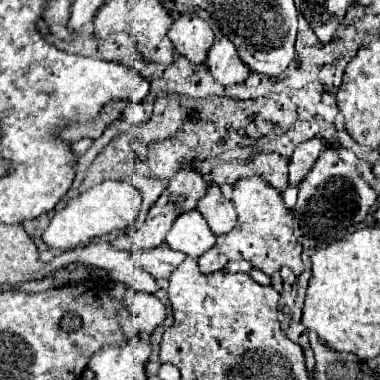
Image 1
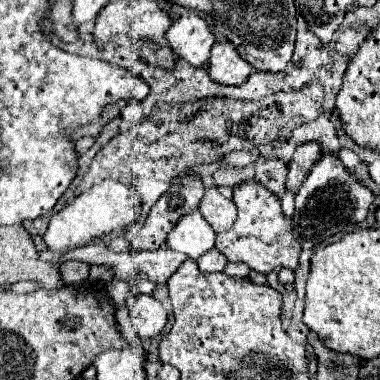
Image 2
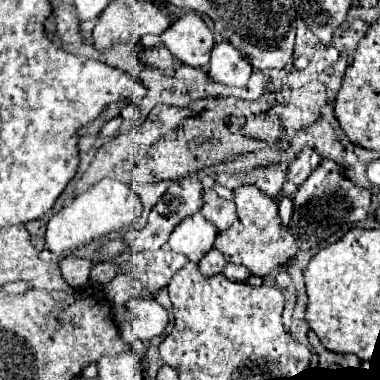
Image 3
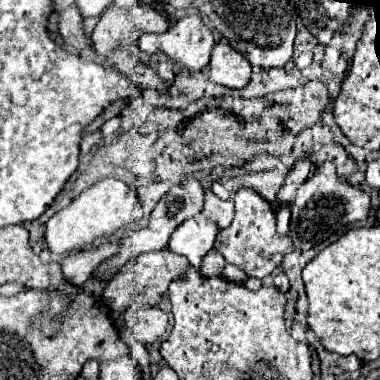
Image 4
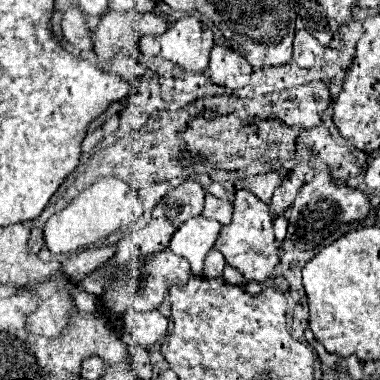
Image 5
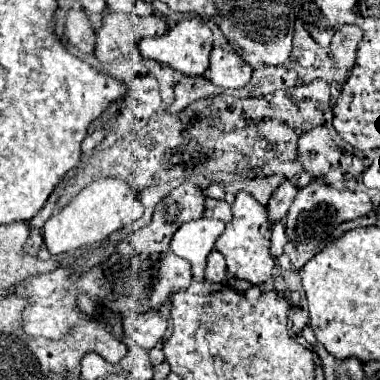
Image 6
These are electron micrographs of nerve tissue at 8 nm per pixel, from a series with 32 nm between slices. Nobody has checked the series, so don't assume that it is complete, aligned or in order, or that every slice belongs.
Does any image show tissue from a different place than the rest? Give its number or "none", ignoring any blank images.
none

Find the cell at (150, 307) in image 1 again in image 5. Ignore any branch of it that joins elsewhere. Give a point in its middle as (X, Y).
(147, 327)

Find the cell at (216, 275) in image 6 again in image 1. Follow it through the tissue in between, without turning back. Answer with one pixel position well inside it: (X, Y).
(210, 262)

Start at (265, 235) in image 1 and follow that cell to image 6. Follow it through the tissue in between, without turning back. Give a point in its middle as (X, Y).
(246, 243)

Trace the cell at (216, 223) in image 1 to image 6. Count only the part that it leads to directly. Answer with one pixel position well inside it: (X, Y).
(215, 209)

